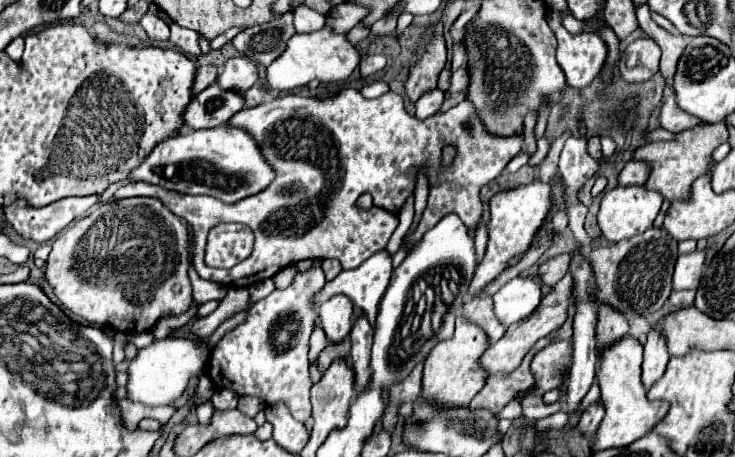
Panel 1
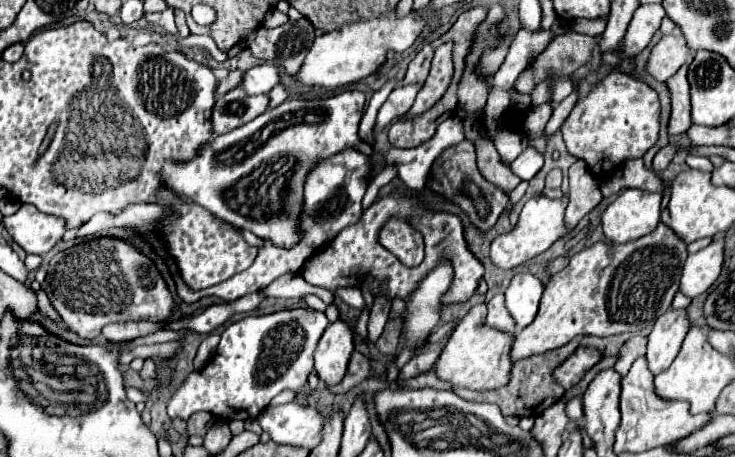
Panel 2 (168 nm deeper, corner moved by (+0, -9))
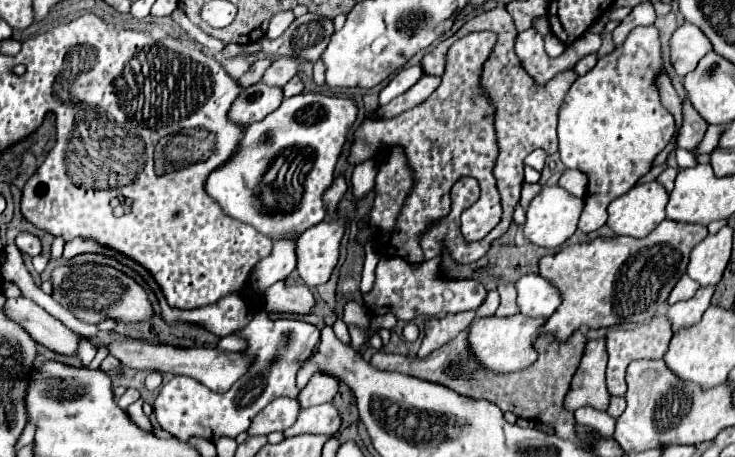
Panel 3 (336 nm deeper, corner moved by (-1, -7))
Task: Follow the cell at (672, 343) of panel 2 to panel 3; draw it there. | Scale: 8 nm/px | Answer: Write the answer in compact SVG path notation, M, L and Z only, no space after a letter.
M700 287L690 301L680 301L680 303L674 303L674 305L668 307L666 317L670 319L670 325L672 325L672 333L674 335L680 329L692 327L694 323L700 321L700 317L704 315L704 311L710 305L712 293L714 293L714 287Z

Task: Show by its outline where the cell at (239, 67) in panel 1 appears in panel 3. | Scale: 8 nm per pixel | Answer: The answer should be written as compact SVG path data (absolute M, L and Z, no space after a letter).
M278 57L274 63L266 69L266 75L262 75L262 83L270 87L284 87L296 73L300 71L300 65L292 57Z

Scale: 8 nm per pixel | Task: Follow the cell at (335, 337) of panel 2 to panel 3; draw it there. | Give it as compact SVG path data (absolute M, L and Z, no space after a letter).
M316 371L308 383L306 389L300 391L298 401L300 407L312 407L312 405L322 405L334 399L334 395L338 393L338 379L334 379L334 375L326 375L324 371Z

